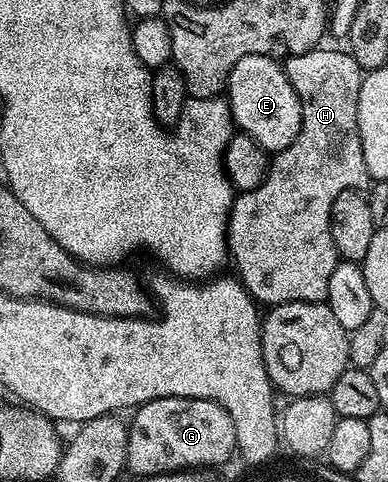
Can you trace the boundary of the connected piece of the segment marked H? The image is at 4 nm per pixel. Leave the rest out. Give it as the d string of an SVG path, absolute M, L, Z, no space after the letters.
M318 48L316 50L308 50L307 52L303 52L302 54L291 54L288 55L284 59L283 65L285 67L285 75L287 76L287 80L291 80L291 88L295 88L295 92L299 96L299 100L301 101L301 127L299 128L299 136L295 136L295 140L291 140L291 144L287 148L283 148L282 150L276 151L272 155L269 170L265 173L265 179L263 180L263 184L259 184L259 188L255 188L254 190L243 190L240 191L233 199L233 207L231 208L231 212L229 213L229 232L227 235L227 254L231 259L231 266L233 262L233 266L237 271L235 271L236 277L239 279L242 286L244 286L245 291L249 293L254 300L258 303L263 304L266 302L266 307L272 308L274 306L282 306L283 304L287 304L288 302L325 302L329 297L329 285L331 284L331 272L335 272L335 268L337 267L337 263L339 261L337 257L337 249L335 248L335 244L331 240L331 224L329 221L331 220L331 204L335 204L335 196L339 196L339 192L343 192L344 190L360 190L364 191L366 187L370 185L371 179L369 177L369 173L367 172L367 163L363 160L363 144L359 140L359 88L361 87L361 80L363 77L363 71L361 66L351 55L348 54L344 49L341 50L325 50L326 48Z

